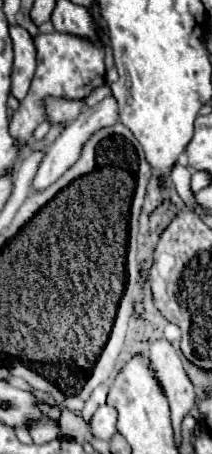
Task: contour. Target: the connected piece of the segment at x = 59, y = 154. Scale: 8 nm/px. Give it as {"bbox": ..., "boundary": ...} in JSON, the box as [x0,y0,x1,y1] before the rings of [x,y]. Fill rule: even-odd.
{"bbox":[31,96,117,192],"boundary":[[[113,96],[101,100],[101,102],[99,102],[97,106],[93,106],[93,108],[83,108],[83,112],[79,114],[79,118],[73,120],[71,124],[67,124],[65,130],[59,134],[59,138],[45,150],[45,156],[43,156],[43,160],[41,160],[39,168],[37,168],[37,174],[35,174],[33,182],[31,182],[31,188],[33,188],[35,192],[43,192],[43,190],[49,188],[51,184],[55,184],[55,182],[79,160],[81,150],[83,150],[83,146],[87,144],[87,140],[89,140],[95,132],[99,132],[101,128],[113,126],[115,122],[117,122],[117,102],[115,102]]]}

